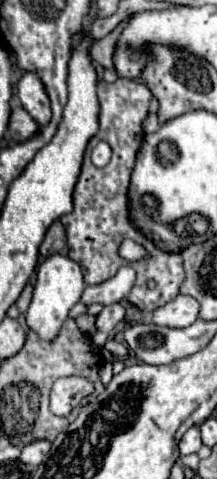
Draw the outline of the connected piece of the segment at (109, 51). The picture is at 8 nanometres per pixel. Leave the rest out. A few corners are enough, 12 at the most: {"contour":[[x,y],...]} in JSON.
{"contour":[[123,21],[113,33],[95,41],[91,57],[99,65],[113,69],[115,37],[123,31]]}

